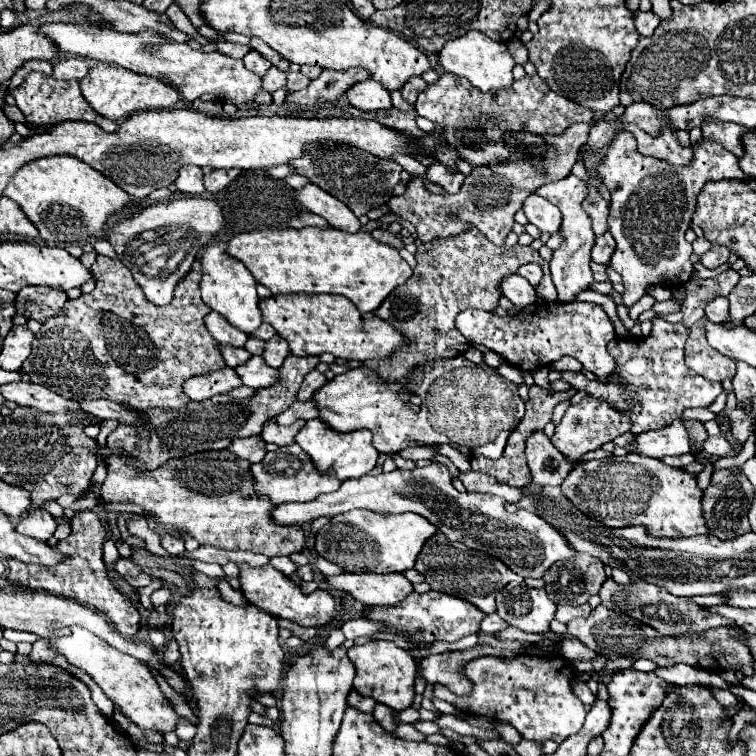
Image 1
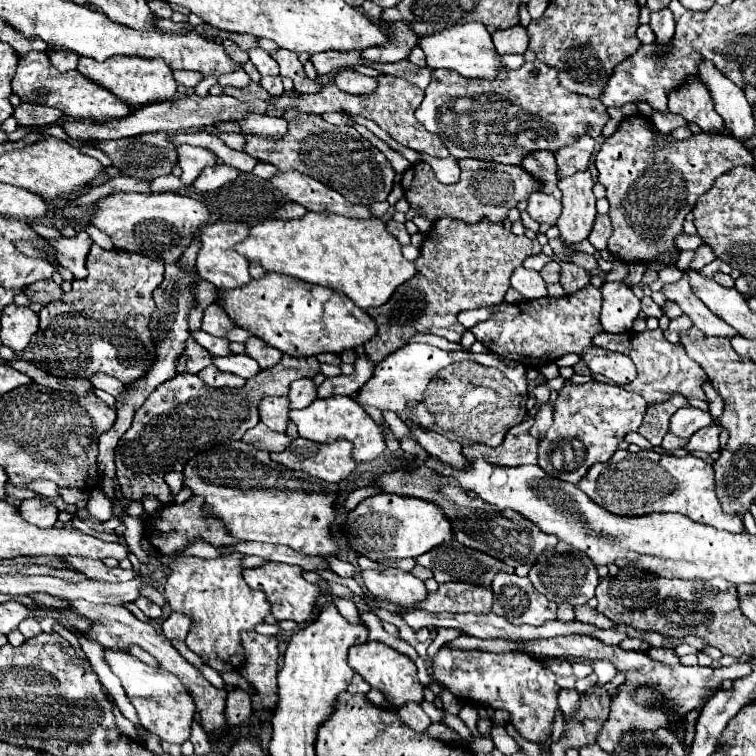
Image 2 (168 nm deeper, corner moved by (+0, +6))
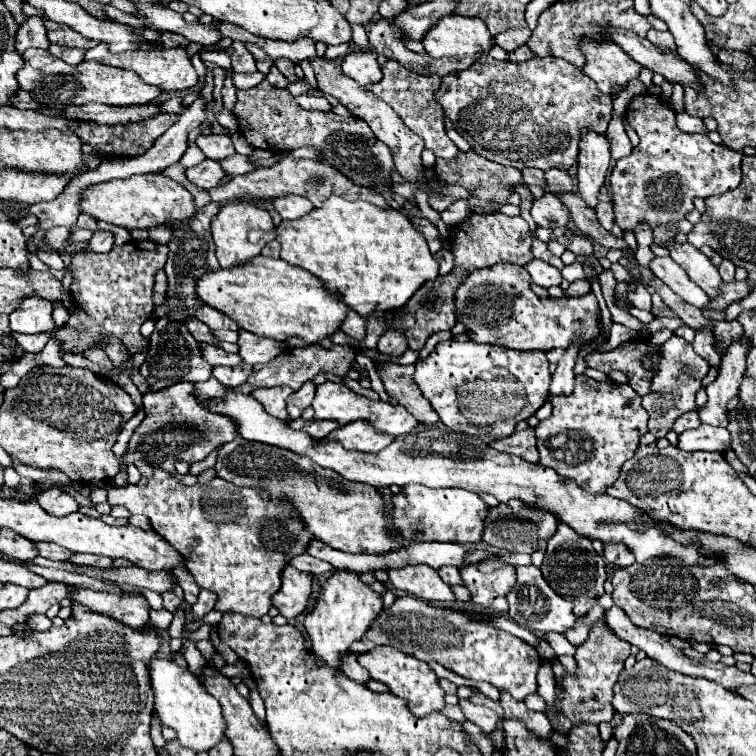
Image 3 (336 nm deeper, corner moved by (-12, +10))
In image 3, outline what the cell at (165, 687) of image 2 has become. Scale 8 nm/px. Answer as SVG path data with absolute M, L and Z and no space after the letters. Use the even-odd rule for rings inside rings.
M152 658L150 662L150 678L154 690L154 708L158 718L178 732L178 740L184 748L194 752L208 752L216 742L224 738L226 722L220 710L218 700L206 692L204 684L186 668L180 668L174 660L166 658Z

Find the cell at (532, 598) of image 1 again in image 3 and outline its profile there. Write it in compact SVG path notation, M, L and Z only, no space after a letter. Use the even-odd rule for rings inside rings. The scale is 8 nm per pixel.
M528 564L528 566L516 566L516 586L512 588L512 592L508 594L508 616L510 620L514 620L516 624L530 628L534 632L560 632L566 634L568 630L574 628L576 618L572 614L572 602L560 598L544 580L540 568Z

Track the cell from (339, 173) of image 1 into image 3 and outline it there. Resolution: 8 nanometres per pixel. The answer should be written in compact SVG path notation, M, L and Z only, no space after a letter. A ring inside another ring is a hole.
M262 80L250 90L238 92L238 102L232 112L238 120L242 136L250 142L250 146L270 152L290 152L302 146L314 146L324 154L324 162L348 176L354 184L368 186L378 194L382 194L384 190L392 192L392 154L388 152L388 146L380 142L372 134L370 126L362 120L352 116L338 116L334 112L302 110L288 90L280 90L268 80Z

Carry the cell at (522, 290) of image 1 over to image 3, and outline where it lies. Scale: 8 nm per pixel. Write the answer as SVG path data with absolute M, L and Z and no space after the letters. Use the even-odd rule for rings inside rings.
M538 258L530 260L524 268L526 268L526 270L528 270L528 274L532 276L532 282L534 282L534 284L540 284L540 286L544 286L544 288L558 286L558 284L560 284L560 280L562 280L562 274L560 274L560 270L558 270L558 268L550 266L548 262L538 260Z

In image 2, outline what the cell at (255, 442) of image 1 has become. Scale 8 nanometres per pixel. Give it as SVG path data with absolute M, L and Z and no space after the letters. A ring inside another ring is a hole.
M262 422L258 426L254 426L252 430L248 430L242 440L260 450L268 450L268 452L282 452L292 442L292 438L288 438L286 434L268 430L268 426L264 426Z

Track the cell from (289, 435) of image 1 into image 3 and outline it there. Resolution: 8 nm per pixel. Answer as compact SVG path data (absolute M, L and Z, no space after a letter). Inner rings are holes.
M272 386L272 388L256 388L252 392L252 396L264 404L264 408L268 410L268 414L276 416L276 418L288 418L286 414L286 398L292 394L294 390L290 390L288 386Z

